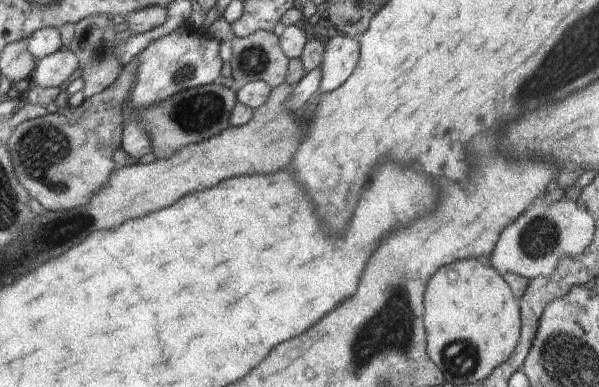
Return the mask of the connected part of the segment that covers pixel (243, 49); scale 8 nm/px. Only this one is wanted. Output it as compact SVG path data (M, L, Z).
M216 18L212 25L209 26L208 34L217 37L222 42L230 42L232 44L232 78L234 79L234 86L237 88L249 84L250 82L263 81L272 89L278 87L278 84L284 82L286 76L286 64L288 58L282 52L278 38L274 32L258 31L254 35L238 38L230 29L230 25L226 23L223 18Z

